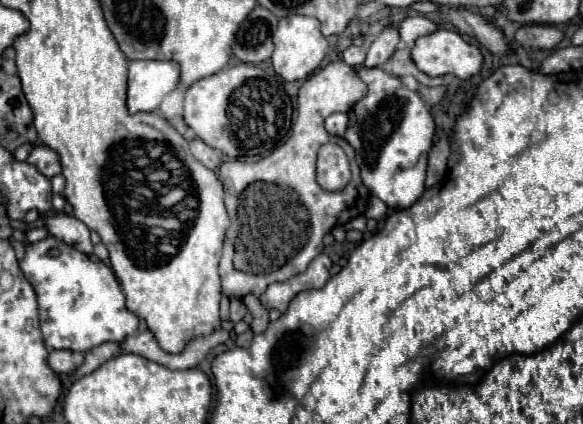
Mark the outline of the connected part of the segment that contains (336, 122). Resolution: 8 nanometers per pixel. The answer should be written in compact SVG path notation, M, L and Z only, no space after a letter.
M335 112L331 114L327 120L325 120L325 130L333 136L343 136L345 130L347 130L347 114L341 114L341 112Z

